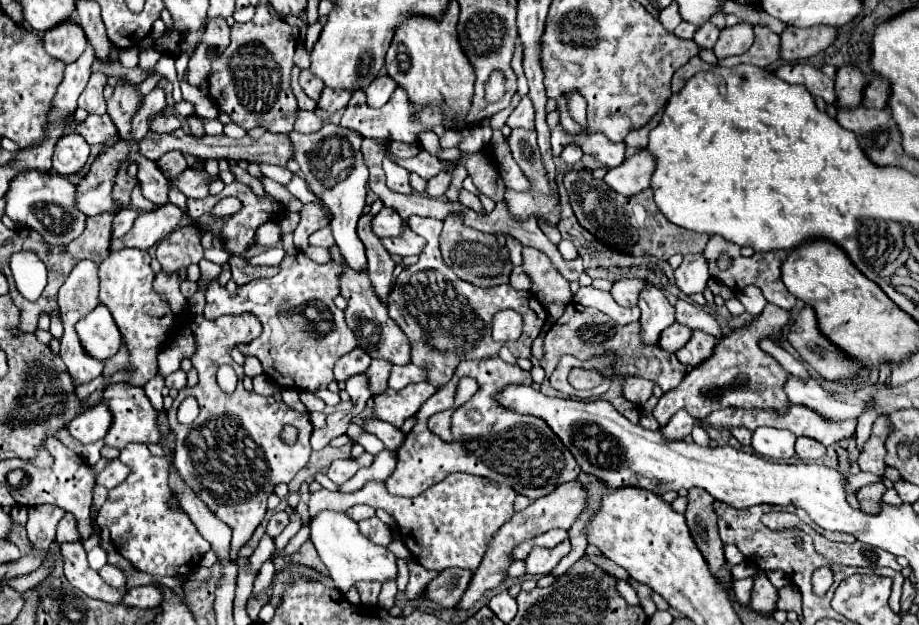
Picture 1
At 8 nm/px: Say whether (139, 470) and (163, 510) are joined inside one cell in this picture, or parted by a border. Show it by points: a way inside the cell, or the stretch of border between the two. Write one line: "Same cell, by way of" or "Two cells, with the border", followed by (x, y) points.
Same cell, by way of (147, 478)

